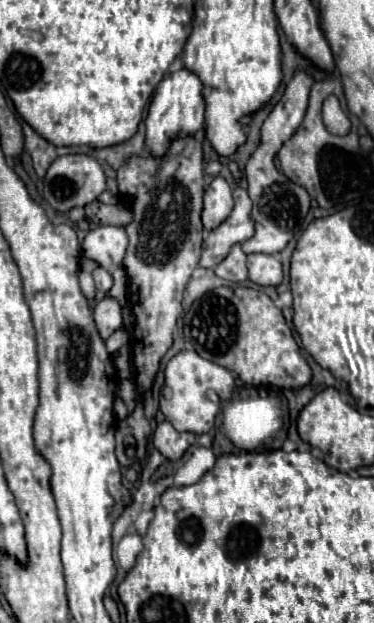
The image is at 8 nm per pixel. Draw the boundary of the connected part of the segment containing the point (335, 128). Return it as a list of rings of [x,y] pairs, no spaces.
[[[327,96],[323,102],[323,122],[325,122],[327,130],[337,136],[345,136],[351,128],[351,122],[345,116],[345,112],[341,110],[339,100],[335,96]]]

